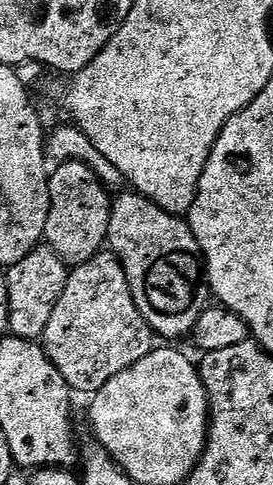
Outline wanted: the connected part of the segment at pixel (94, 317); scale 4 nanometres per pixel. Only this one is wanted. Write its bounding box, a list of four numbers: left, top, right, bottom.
[43,252,155,396]

